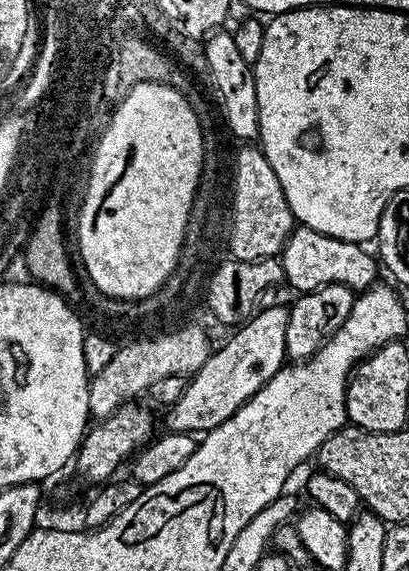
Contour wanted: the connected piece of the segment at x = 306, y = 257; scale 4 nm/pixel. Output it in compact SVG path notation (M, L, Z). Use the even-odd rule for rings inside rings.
M296 226L288 235L288 241L284 243L278 259L284 271L286 284L297 288L295 290L297 293L313 292L327 284L341 284L353 290L363 290L371 288L378 280L377 257L373 253L372 257L364 248L367 247L363 243L355 244L349 240L339 240L313 228Z

